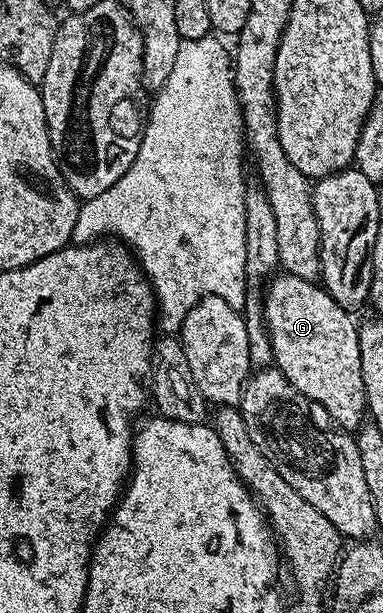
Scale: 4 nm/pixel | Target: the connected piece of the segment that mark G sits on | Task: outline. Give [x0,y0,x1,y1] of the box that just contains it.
[265,273,367,433]

